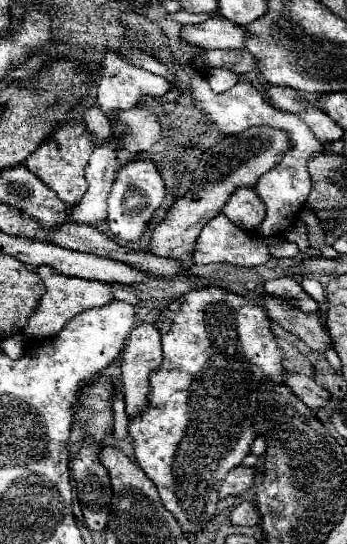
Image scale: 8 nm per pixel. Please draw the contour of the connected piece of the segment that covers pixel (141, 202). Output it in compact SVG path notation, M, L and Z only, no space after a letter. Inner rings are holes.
M134 159L122 165L116 173L116 181L108 197L108 227L112 235L126 241L138 241L146 231L152 213L160 207L164 195L166 195L166 185L152 159Z

